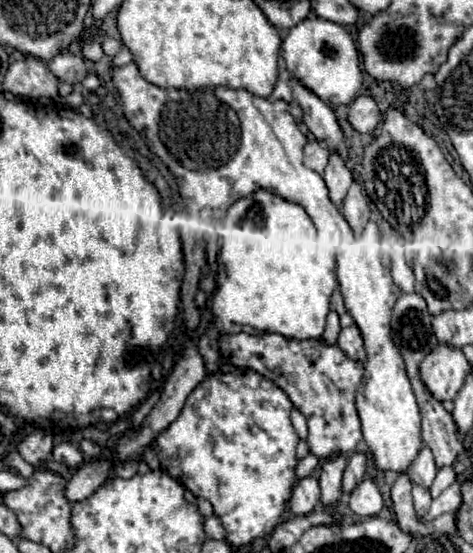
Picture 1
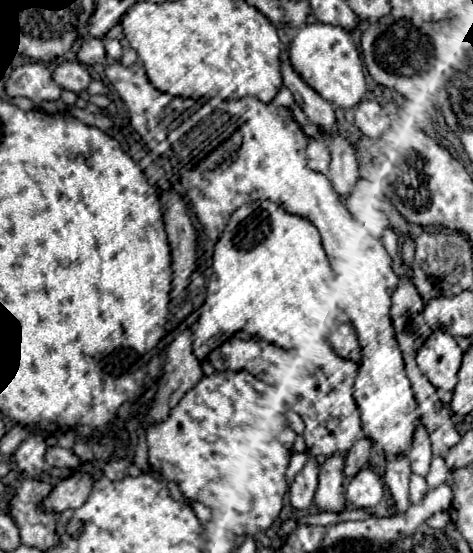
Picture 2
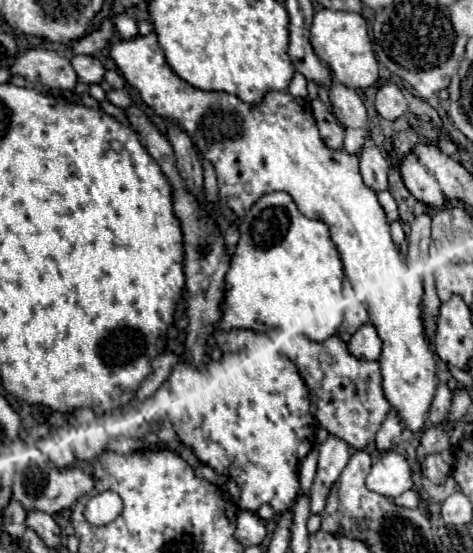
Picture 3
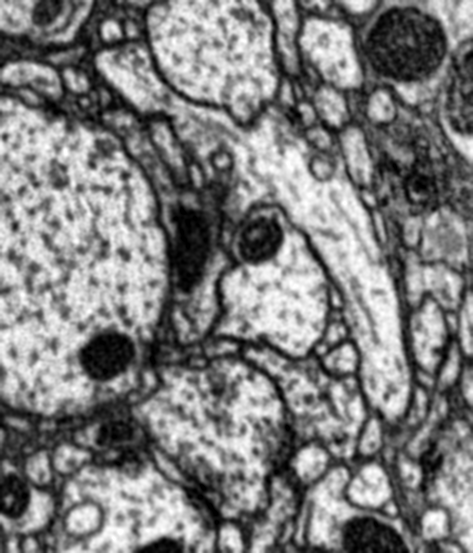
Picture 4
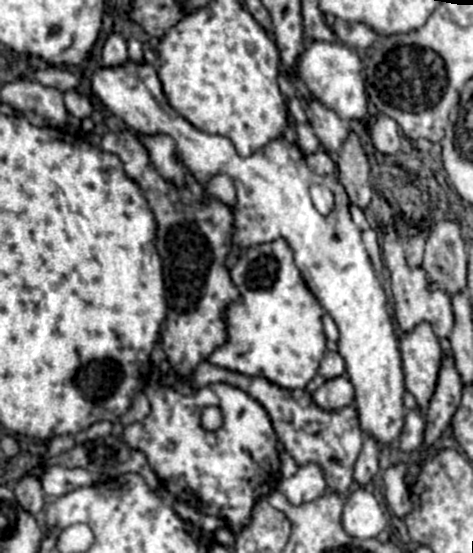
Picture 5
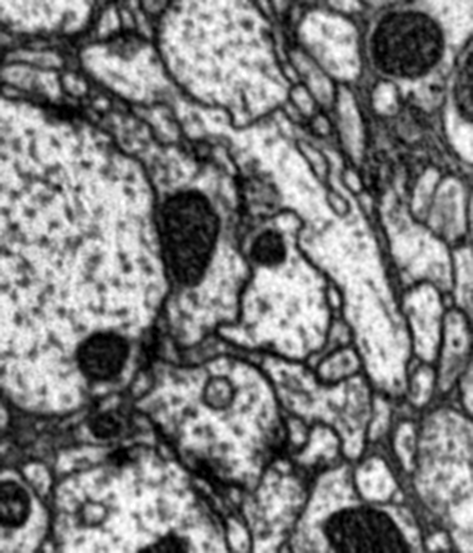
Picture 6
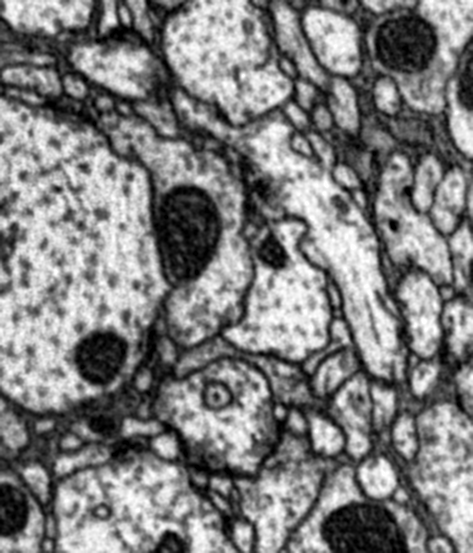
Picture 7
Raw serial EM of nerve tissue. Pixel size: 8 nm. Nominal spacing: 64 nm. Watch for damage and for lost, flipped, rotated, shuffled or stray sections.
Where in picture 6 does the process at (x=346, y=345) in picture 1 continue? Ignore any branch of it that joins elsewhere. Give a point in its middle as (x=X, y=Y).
(x=346, y=362)

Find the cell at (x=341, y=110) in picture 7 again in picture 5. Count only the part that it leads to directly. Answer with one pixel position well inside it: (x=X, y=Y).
(x=353, y=168)

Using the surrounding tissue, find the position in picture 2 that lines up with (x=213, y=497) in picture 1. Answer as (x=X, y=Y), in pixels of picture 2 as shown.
(x=205, y=501)

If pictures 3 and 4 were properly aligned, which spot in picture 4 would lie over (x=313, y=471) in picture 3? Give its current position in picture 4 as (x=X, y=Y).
(x=291, y=484)

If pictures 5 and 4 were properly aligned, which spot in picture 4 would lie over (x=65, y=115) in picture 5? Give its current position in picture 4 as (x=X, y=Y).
(x=62, y=93)

